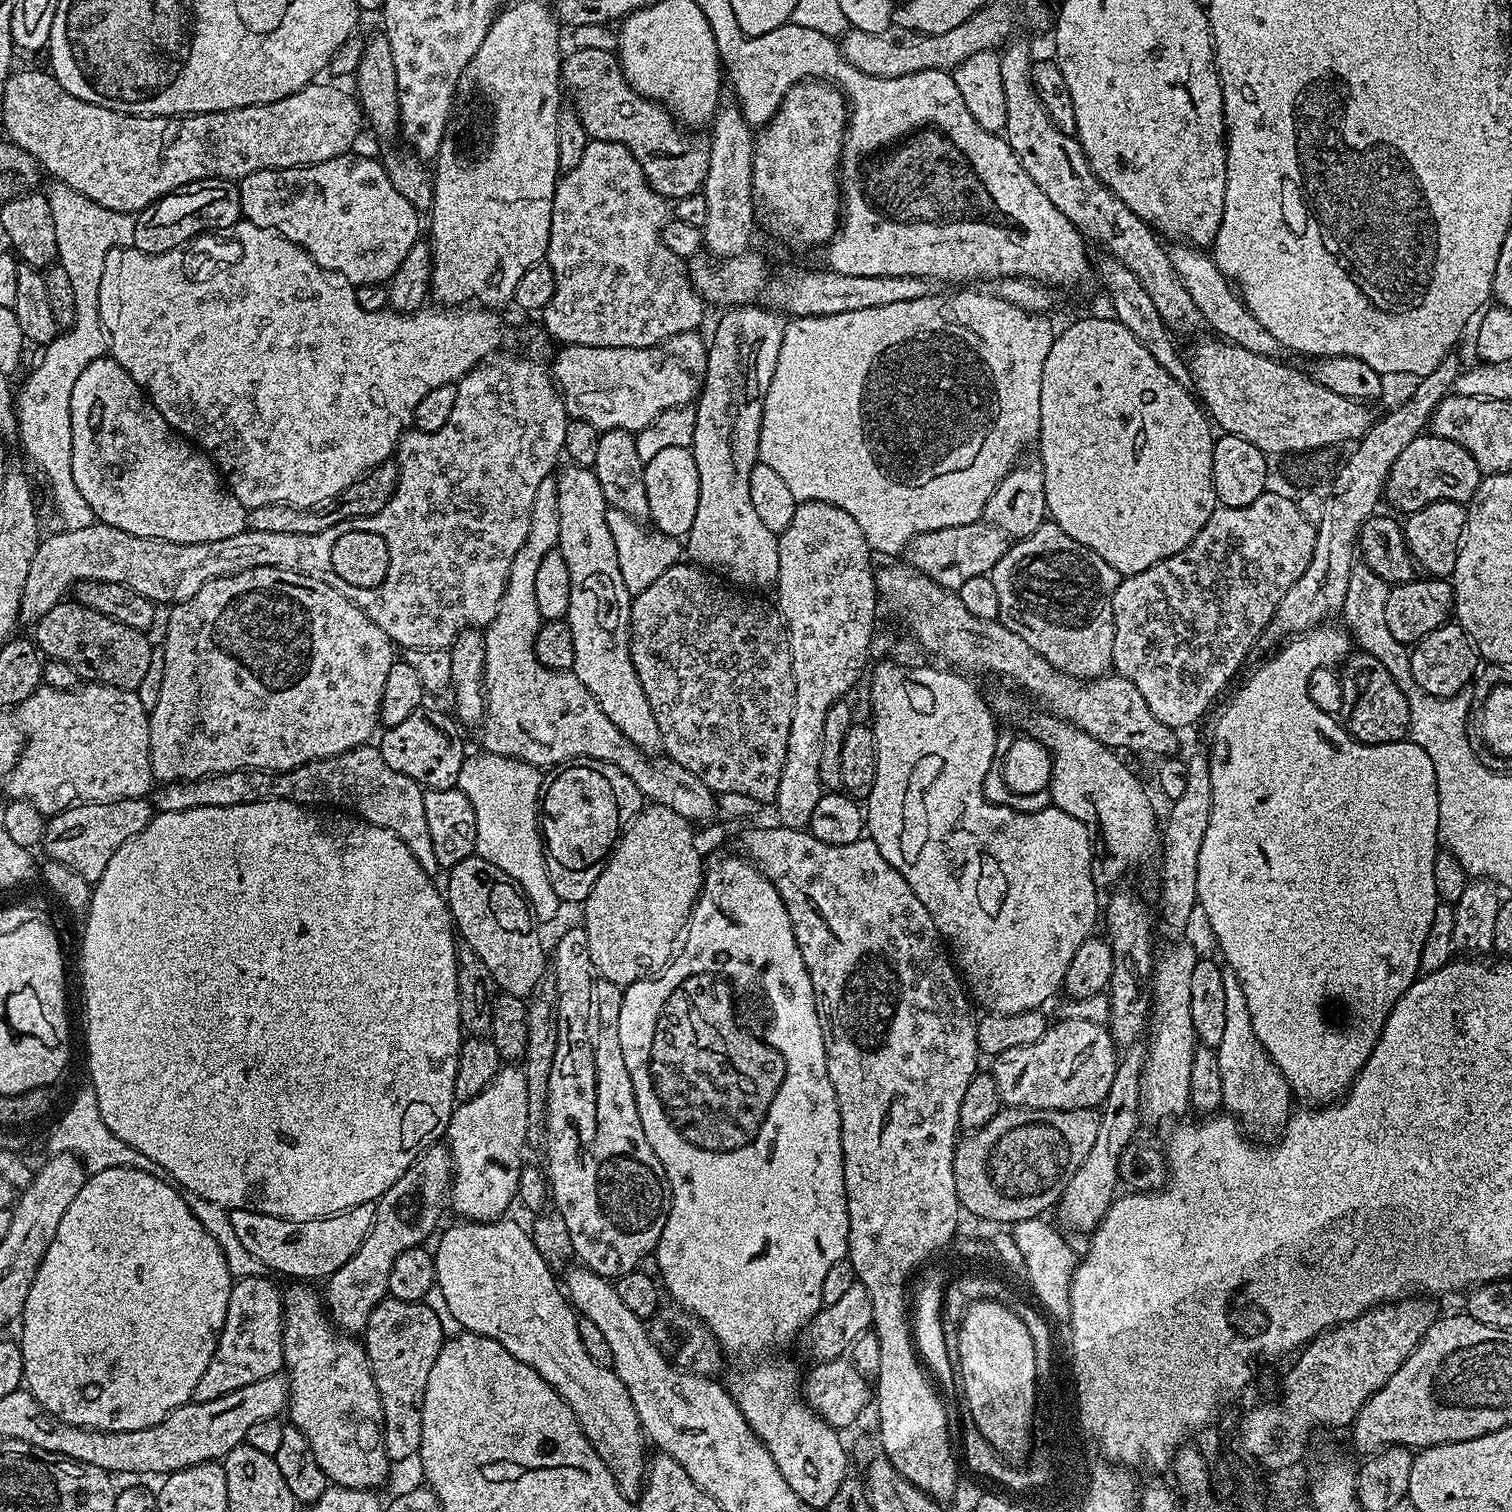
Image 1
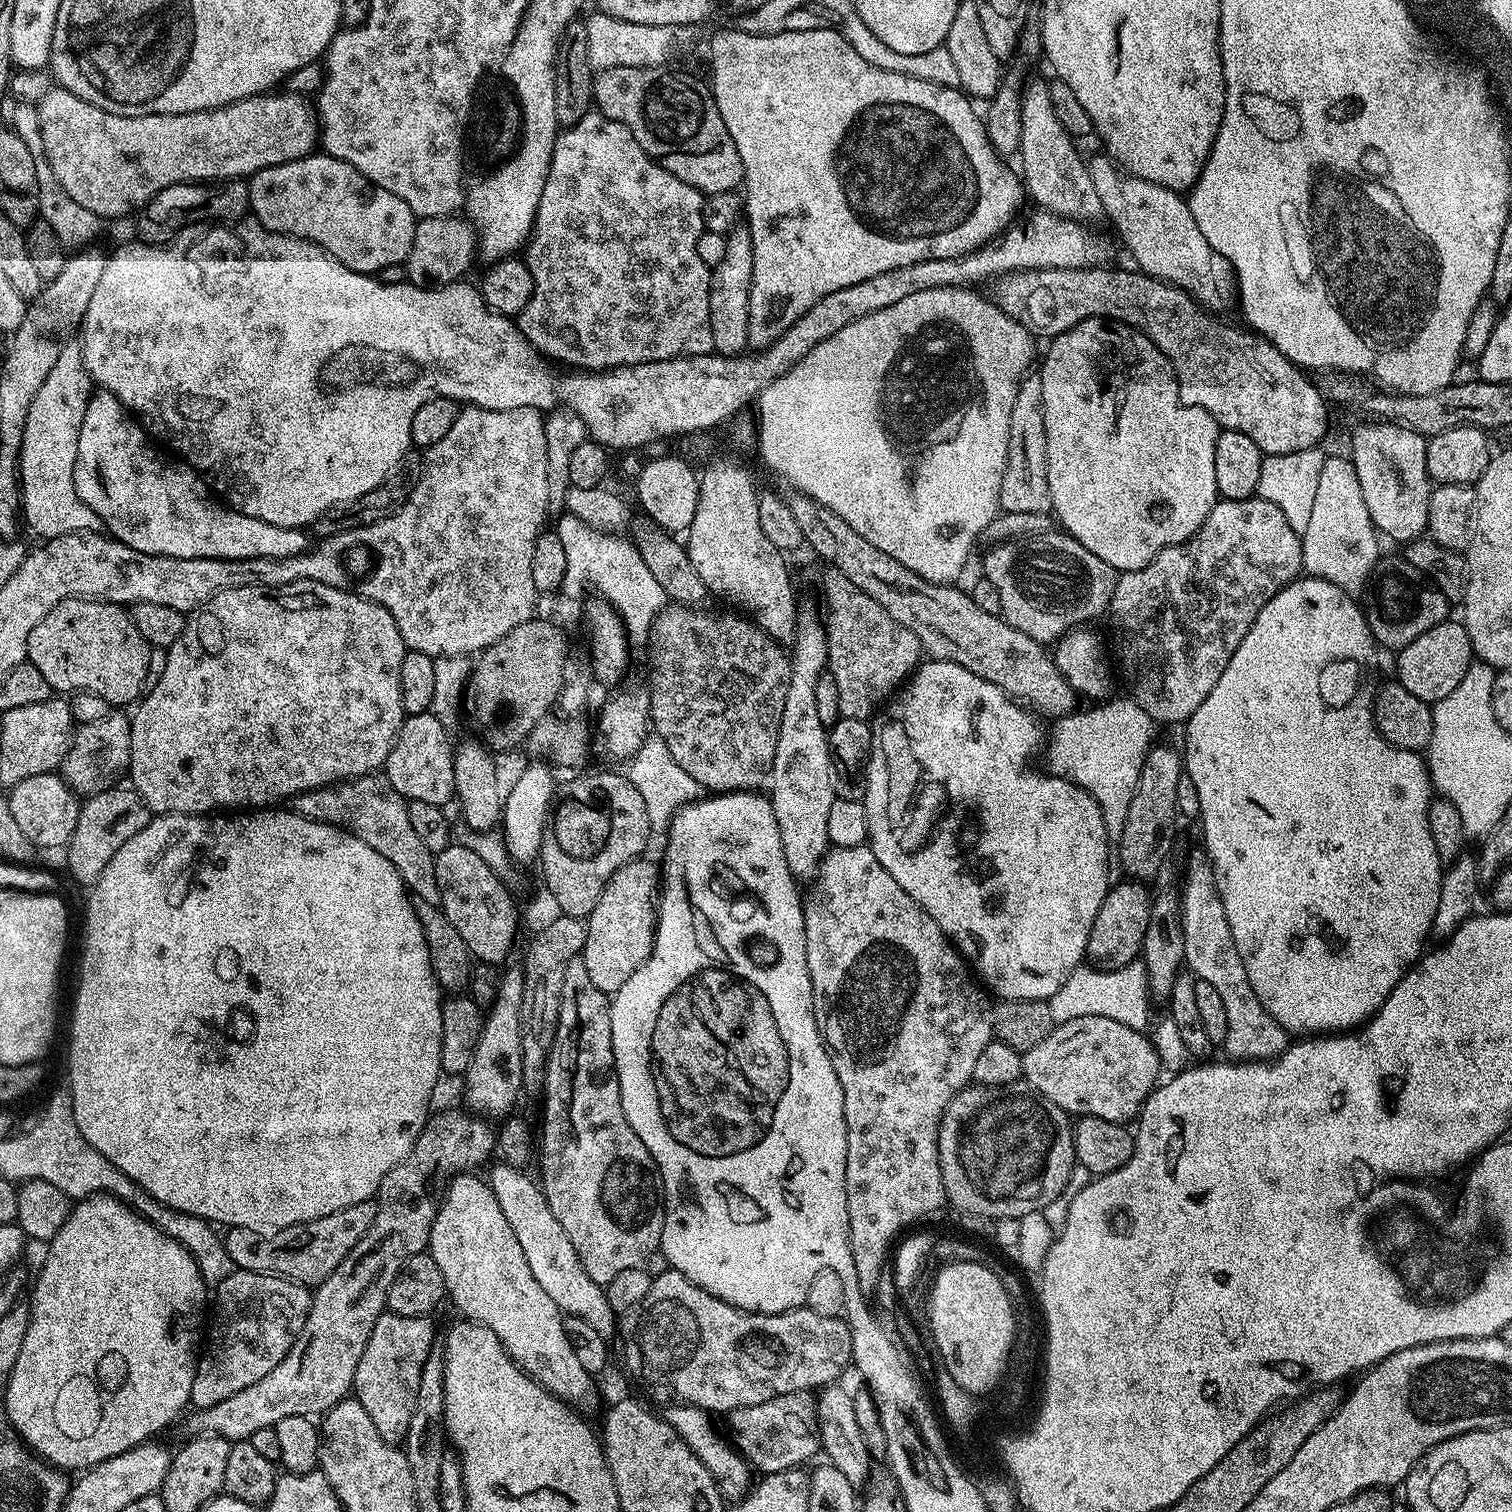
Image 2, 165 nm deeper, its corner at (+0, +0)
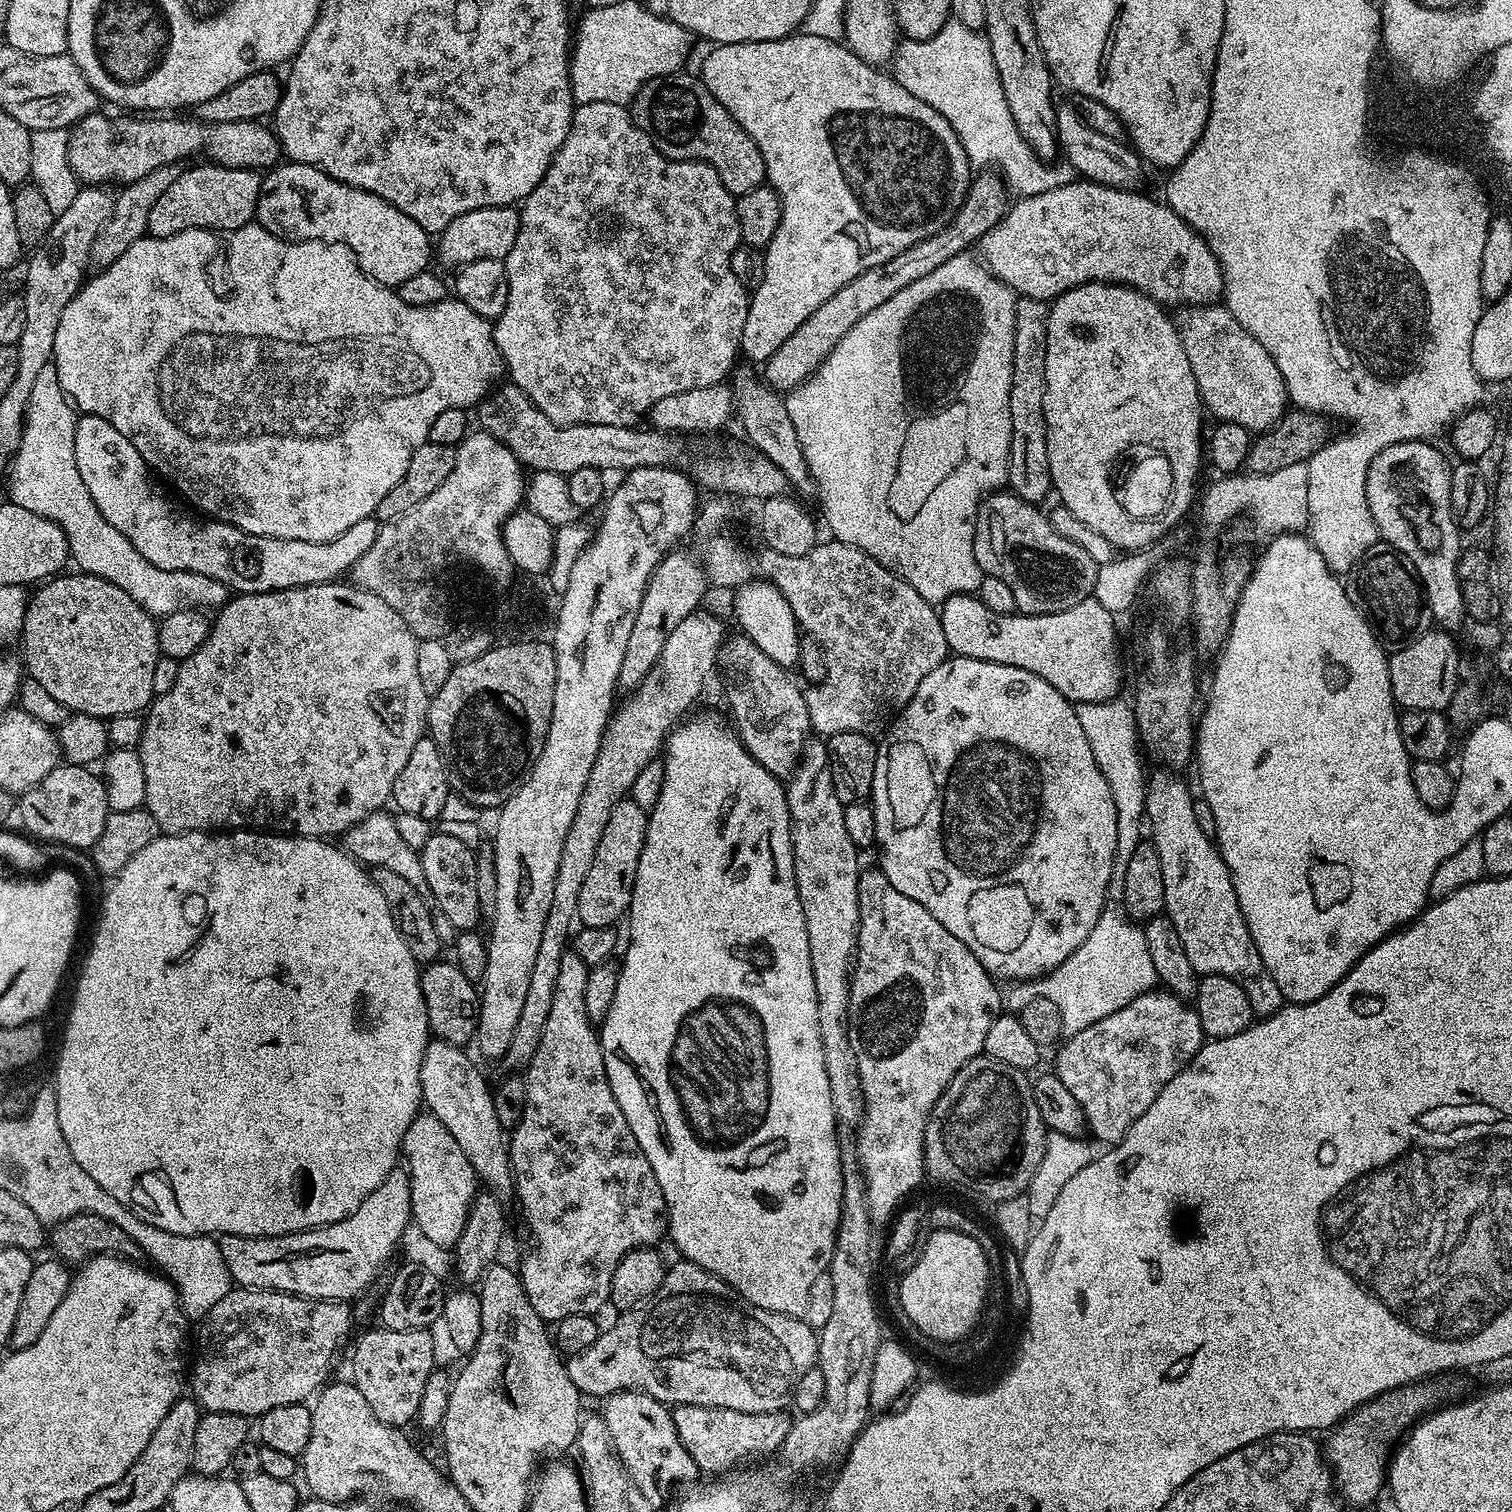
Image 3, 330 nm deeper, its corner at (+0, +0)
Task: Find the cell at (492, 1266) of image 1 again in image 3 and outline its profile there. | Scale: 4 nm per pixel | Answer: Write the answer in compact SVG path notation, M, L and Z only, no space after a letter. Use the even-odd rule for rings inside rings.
M431 1114L417 1116L404 1135L403 1155L408 1156L406 1171L412 1191L412 1219L426 1239L440 1248L451 1249L466 1226L468 1211L478 1191L478 1177L474 1166L462 1154L462 1146Z

